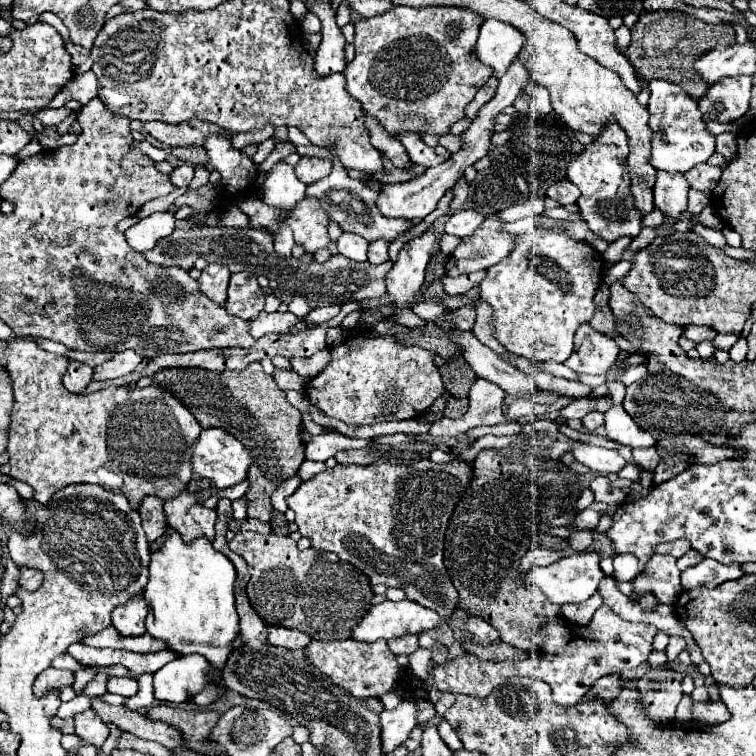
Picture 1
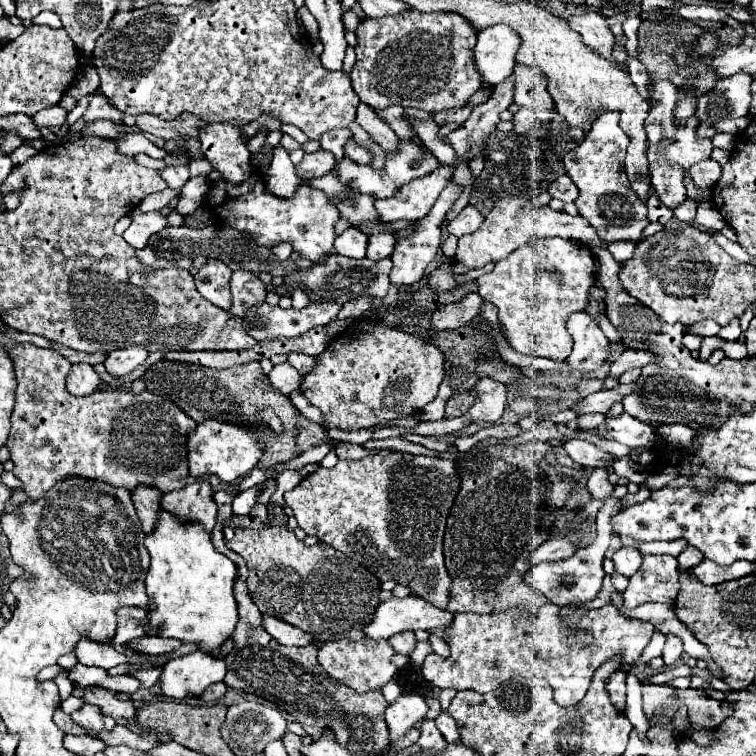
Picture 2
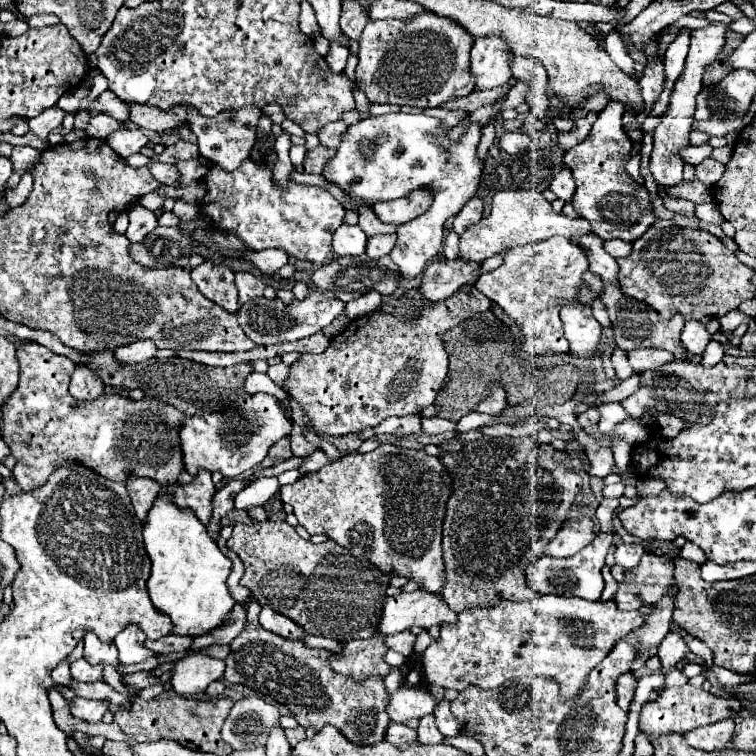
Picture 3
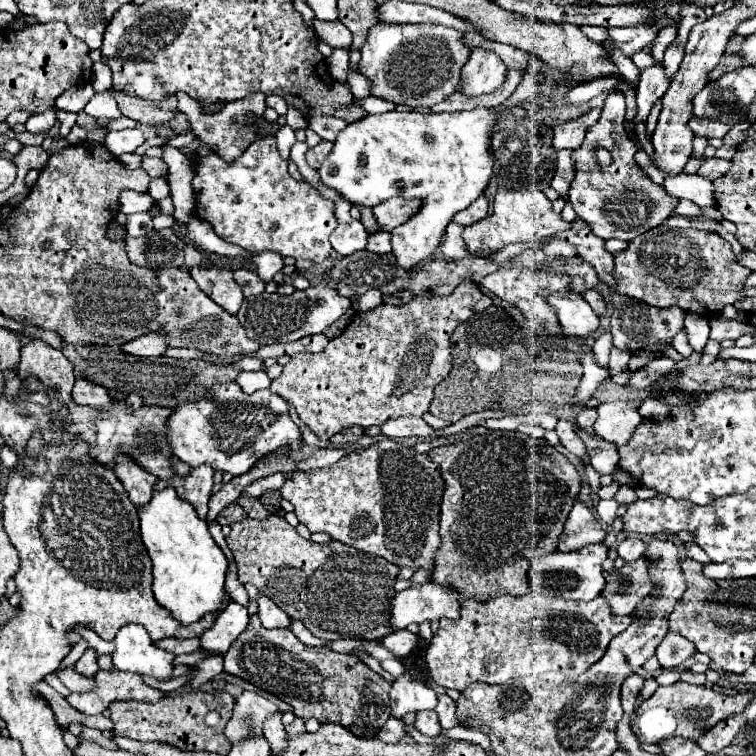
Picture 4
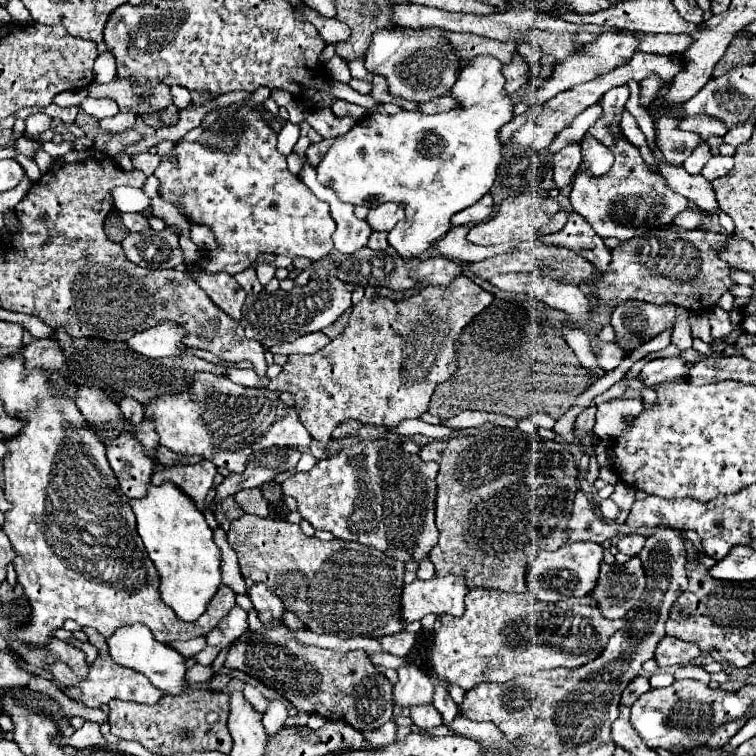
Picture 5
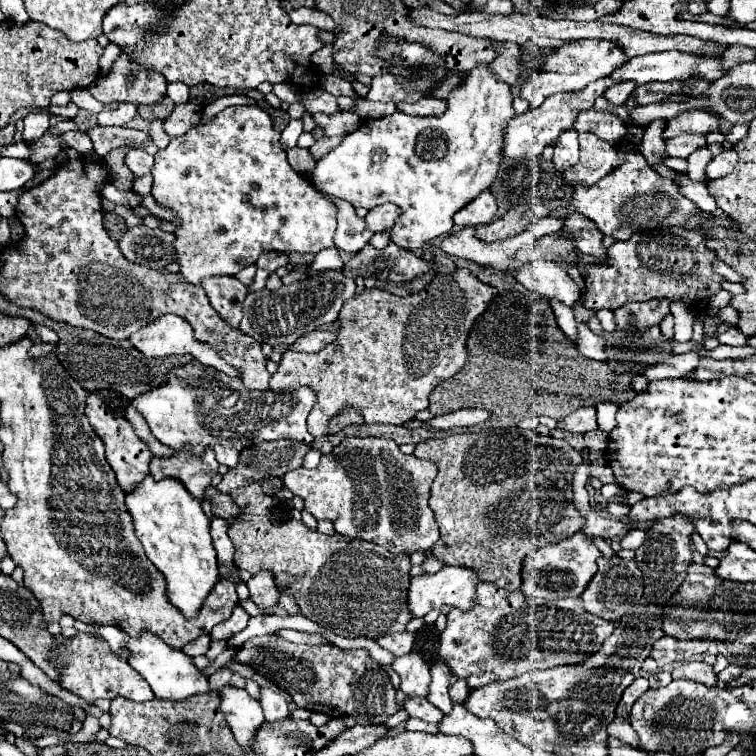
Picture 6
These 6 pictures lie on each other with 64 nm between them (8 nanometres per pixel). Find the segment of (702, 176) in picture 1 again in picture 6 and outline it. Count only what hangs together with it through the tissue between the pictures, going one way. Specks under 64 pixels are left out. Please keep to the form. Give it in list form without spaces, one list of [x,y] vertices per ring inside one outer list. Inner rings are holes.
[[[736,150],[720,152],[720,154],[714,156],[714,158],[710,160],[710,164],[706,166],[706,178],[708,178],[708,180],[716,180],[716,178],[722,178],[722,176],[730,174],[730,170],[734,170],[736,162],[738,162]]]

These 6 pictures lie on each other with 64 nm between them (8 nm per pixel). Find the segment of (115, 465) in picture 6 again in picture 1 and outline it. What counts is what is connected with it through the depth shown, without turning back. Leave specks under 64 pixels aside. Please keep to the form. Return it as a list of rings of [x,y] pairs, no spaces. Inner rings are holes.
[[[70,360],[68,364],[68,370],[64,374],[64,386],[72,392],[72,394],[80,394],[90,382],[92,374],[92,368],[84,362],[76,362],[76,360]],[[146,496],[140,506],[140,518],[146,532],[148,542],[158,540],[166,532],[166,514],[164,514],[164,500],[156,496]]]

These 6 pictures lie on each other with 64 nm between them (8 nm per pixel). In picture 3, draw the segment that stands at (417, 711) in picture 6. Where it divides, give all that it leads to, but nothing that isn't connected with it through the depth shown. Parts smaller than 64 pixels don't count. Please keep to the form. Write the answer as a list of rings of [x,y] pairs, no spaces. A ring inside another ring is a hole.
[[[428,714],[426,718],[420,720],[418,726],[418,744],[442,744],[444,736],[434,724],[434,714]]]

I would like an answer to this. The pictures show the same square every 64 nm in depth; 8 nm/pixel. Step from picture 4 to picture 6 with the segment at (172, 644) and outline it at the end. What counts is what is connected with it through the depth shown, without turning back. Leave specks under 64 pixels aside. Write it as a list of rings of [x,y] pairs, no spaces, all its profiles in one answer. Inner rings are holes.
[[[206,634],[206,636],[200,636],[200,638],[192,640],[190,644],[186,644],[186,646],[182,648],[182,652],[188,654],[190,658],[194,658],[194,656],[202,656],[202,654],[208,650],[208,646],[210,646],[210,636]]]

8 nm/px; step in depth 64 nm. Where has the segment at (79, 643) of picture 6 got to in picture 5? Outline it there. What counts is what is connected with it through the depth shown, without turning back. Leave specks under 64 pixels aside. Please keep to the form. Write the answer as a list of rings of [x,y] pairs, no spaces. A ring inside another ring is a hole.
[[[98,656],[96,662],[90,666],[90,672],[86,676],[86,682],[82,682],[82,686],[74,686],[74,688],[64,688],[64,694],[72,700],[82,702],[88,708],[100,708],[104,704],[108,704],[110,700],[118,698],[118,700],[132,700],[132,702],[144,702],[144,704],[156,704],[164,694],[142,674],[118,666],[110,656],[102,658]]]

